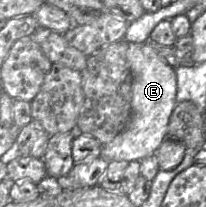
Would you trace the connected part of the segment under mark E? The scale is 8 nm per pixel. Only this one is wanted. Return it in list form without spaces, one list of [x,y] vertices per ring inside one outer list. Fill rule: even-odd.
[[[129,43],[126,58],[132,74],[131,117],[127,127],[111,142],[101,148],[101,157],[111,161],[141,161],[143,158],[155,154],[156,150],[167,137],[170,115],[176,105],[176,76],[175,68],[167,64],[157,51],[147,43]]]

